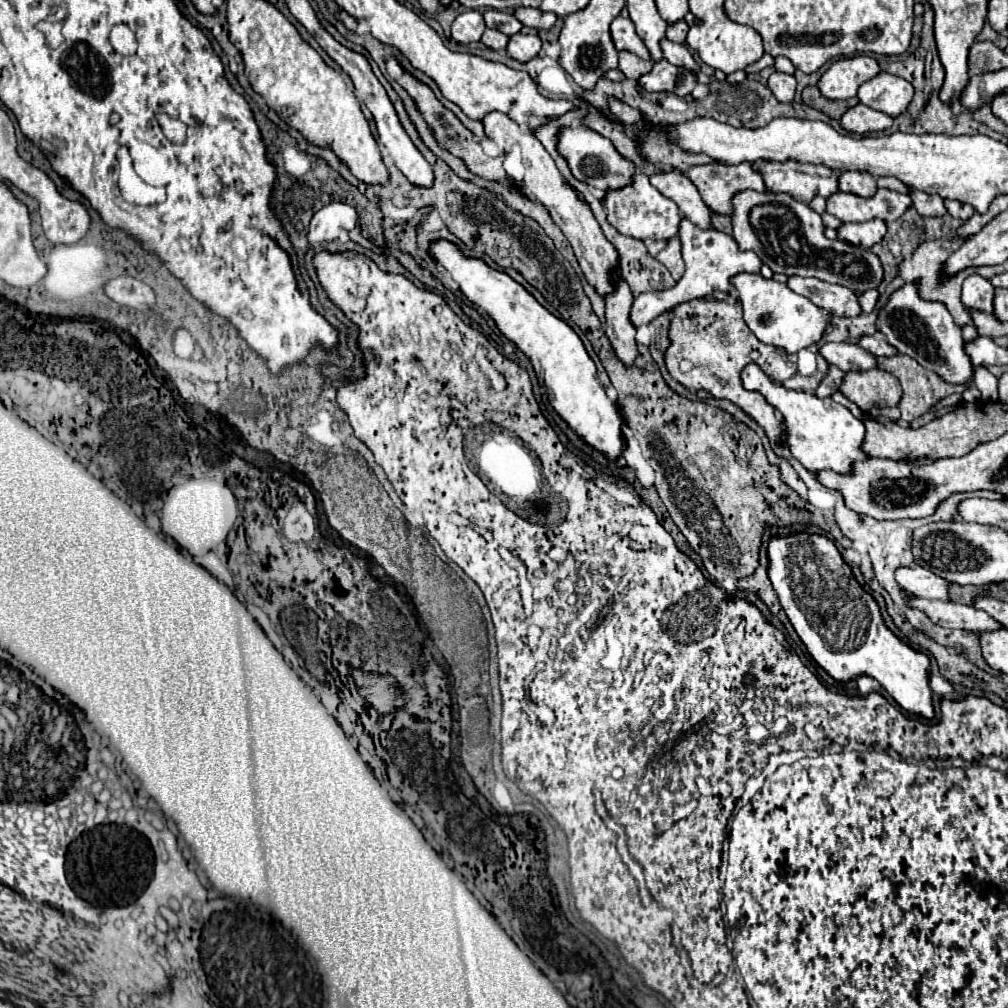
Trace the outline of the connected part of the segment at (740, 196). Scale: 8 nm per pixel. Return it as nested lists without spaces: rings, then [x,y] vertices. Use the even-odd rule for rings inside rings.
[[[744,190],[734,194],[732,198],[732,236],[738,242],[740,250],[752,250],[758,254],[758,258],[762,258],[762,262],[766,266],[770,266],[772,272],[780,272],[786,276],[816,276],[820,280],[826,282],[834,282],[834,284],[842,284],[854,292],[864,292],[868,288],[876,288],[878,282],[882,280],[882,264],[878,260],[878,256],[874,256],[870,250],[860,248],[860,246],[852,246],[848,242],[842,240],[828,240],[824,236],[824,224],[820,214],[816,214],[808,204],[796,202],[790,194],[782,194],[782,192],[756,192],[756,190]]]

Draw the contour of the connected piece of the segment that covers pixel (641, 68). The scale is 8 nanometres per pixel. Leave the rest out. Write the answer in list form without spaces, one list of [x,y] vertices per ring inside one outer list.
[[[622,50],[622,52],[620,52],[618,68],[624,72],[626,78],[638,80],[642,74],[646,74],[646,72],[652,70],[652,60],[642,60],[642,58],[638,58],[636,54],[630,54],[630,52]]]

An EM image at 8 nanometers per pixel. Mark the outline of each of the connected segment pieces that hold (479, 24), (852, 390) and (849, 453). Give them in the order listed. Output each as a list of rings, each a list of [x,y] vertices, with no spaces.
[[[464,10],[452,22],[452,38],[460,44],[478,42],[484,32],[484,18],[480,10]]]
[[[882,368],[846,372],[840,392],[864,412],[868,412],[872,406],[894,406],[902,398],[898,378]]]
[[[758,364],[744,366],[742,374],[742,386],[752,392],[760,392],[770,406],[780,410],[782,414],[782,440],[780,444],[786,444],[790,448],[790,454],[810,472],[820,470],[834,470],[840,474],[850,474],[852,464],[856,460],[866,460],[868,456],[860,450],[860,444],[864,440],[864,424],[852,416],[848,408],[842,404],[836,404],[832,398],[818,398],[808,392],[790,390],[778,382],[774,382],[770,376],[764,374],[764,370]]]

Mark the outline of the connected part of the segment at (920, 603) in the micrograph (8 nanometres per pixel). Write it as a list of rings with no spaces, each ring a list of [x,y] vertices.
[[[906,594],[906,598],[910,606],[922,610],[934,624],[944,626],[944,628],[958,628],[964,632],[984,632],[984,630],[1002,628],[992,616],[988,616],[982,610],[974,610],[972,606],[918,598],[914,594]]]

